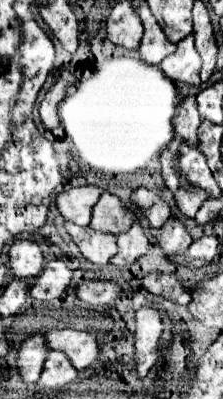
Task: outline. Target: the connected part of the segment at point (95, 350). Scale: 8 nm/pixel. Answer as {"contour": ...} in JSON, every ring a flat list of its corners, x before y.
{"contour":[[53,329,45,333,45,339,51,349,65,351,79,371,91,367,101,353,101,343,93,333,75,329]]}

